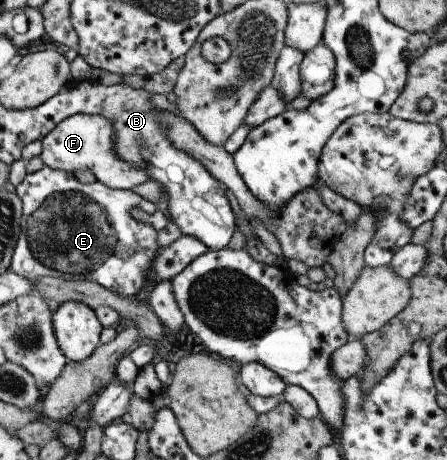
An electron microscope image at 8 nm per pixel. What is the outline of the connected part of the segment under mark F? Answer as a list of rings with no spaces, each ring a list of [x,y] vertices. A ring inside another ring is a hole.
[[[85,113],[75,114],[63,120],[63,122],[59,122],[41,140],[41,160],[50,168],[65,170],[71,172],[71,174],[74,174],[77,170],[91,170],[98,182],[111,189],[130,190],[139,186],[139,184],[143,184],[143,182],[149,181],[149,176],[145,174],[145,170],[117,158],[115,146],[113,146],[113,136],[115,136],[113,130],[115,128],[113,128],[111,122],[107,121],[107,118]]]

